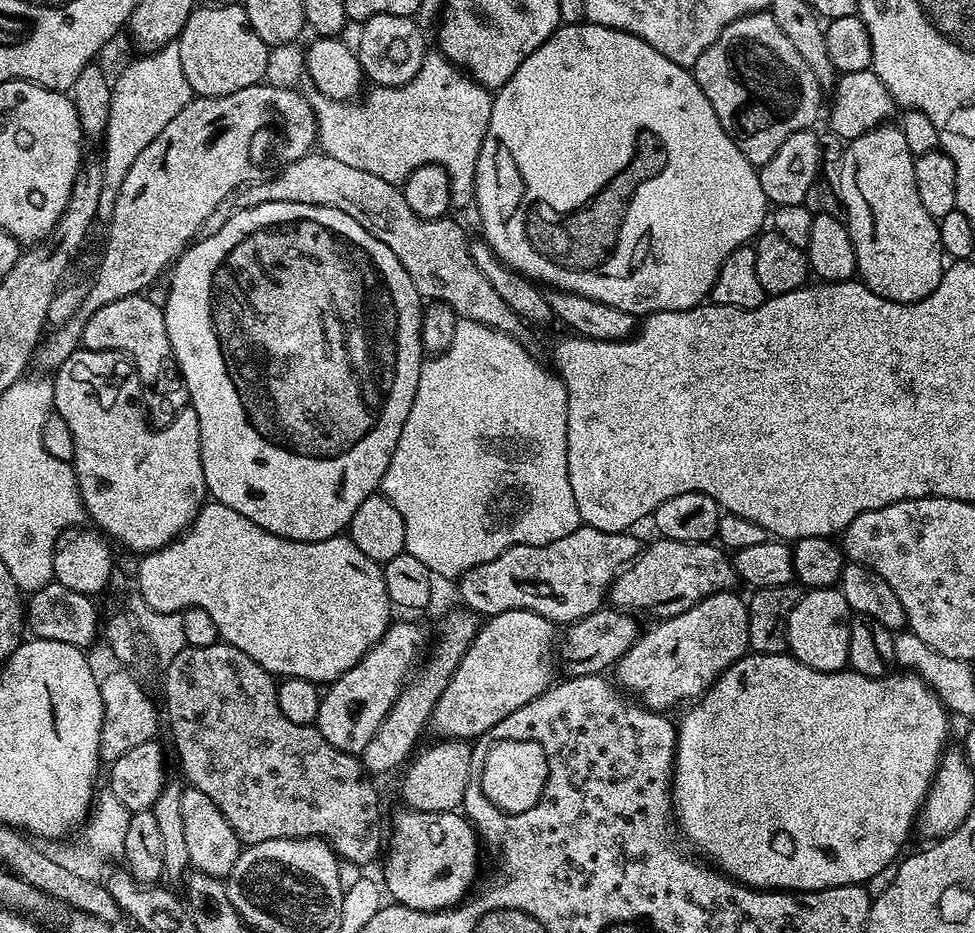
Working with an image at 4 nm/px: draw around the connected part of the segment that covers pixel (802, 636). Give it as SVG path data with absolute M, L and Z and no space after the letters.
M839 587L809 588L801 595L798 606L790 610L788 619L788 652L819 672L842 672L849 667L848 655L850 654L850 630L853 618L852 607L846 602L846 598Z

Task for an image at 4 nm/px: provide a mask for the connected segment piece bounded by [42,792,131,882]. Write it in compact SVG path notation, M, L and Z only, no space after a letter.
M99 793L96 805L91 809L89 819L83 825L82 839L78 838L79 836L73 837L71 843L68 843L70 842L68 840L48 840L43 843L42 849L50 860L73 875L99 882L103 877L102 870L111 858L117 862L123 859L130 816L128 808L124 807L112 793Z

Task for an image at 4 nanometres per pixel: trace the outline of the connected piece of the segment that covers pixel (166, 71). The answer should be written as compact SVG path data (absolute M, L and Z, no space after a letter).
M179 43L167 44L156 52L139 57L120 72L120 77L111 81L110 122L102 137L104 152L108 156L120 156L131 160L142 154L162 130L194 98L190 82L186 82L186 73L182 70L182 54Z

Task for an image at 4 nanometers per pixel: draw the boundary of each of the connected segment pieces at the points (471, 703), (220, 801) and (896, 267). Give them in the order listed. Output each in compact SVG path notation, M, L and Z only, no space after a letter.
M506 610L497 616L487 617L487 619L481 623L479 631L476 632L474 642L472 642L471 646L467 648L466 654L462 657L453 676L450 678L446 688L444 688L444 692L442 692L441 697L438 698L438 702L433 708L432 716L429 718L427 725L430 732L433 732L433 737L441 739L467 740L470 742L475 741L475 739L482 733L488 732L494 725L497 725L502 718L508 717L514 712L514 710L518 710L524 706L526 702L530 702L534 698L540 696L541 693L543 693L548 687L551 687L551 684L553 683L554 677L552 677L552 674L554 672L554 662L552 660L552 652L554 656L557 648L557 625L553 624L551 620L547 620L538 614L534 614L530 610Z
M223 642L197 648L184 647L174 660L163 669L162 673L164 673L164 704L168 707L166 724L167 727L168 724L172 727L172 740L176 743L176 756L180 759L180 768L184 771L185 778L188 779L187 783L193 788L202 790L202 794L210 796L214 806L218 806L218 810L222 810L226 822L230 822L241 845L270 842L274 838L301 840L307 836L315 836L329 841L332 849L336 851L337 857L344 862L349 860L352 864L368 864L379 852L381 855L380 796L376 793L375 786L368 781L370 776L363 763L353 753L343 752L330 746L330 742L326 742L326 738L322 738L320 731L313 725L290 722L290 718L286 718L286 714L282 714L282 710L278 710L277 681L272 673L267 672L262 666L258 666L258 662L254 662L254 658L250 658L242 650Z
M881 124L847 141L838 195L843 211L848 211L846 223L854 242L860 283L890 302L903 304L913 304L934 294L946 267L940 225L926 214L926 206L918 198L914 157L899 126Z

